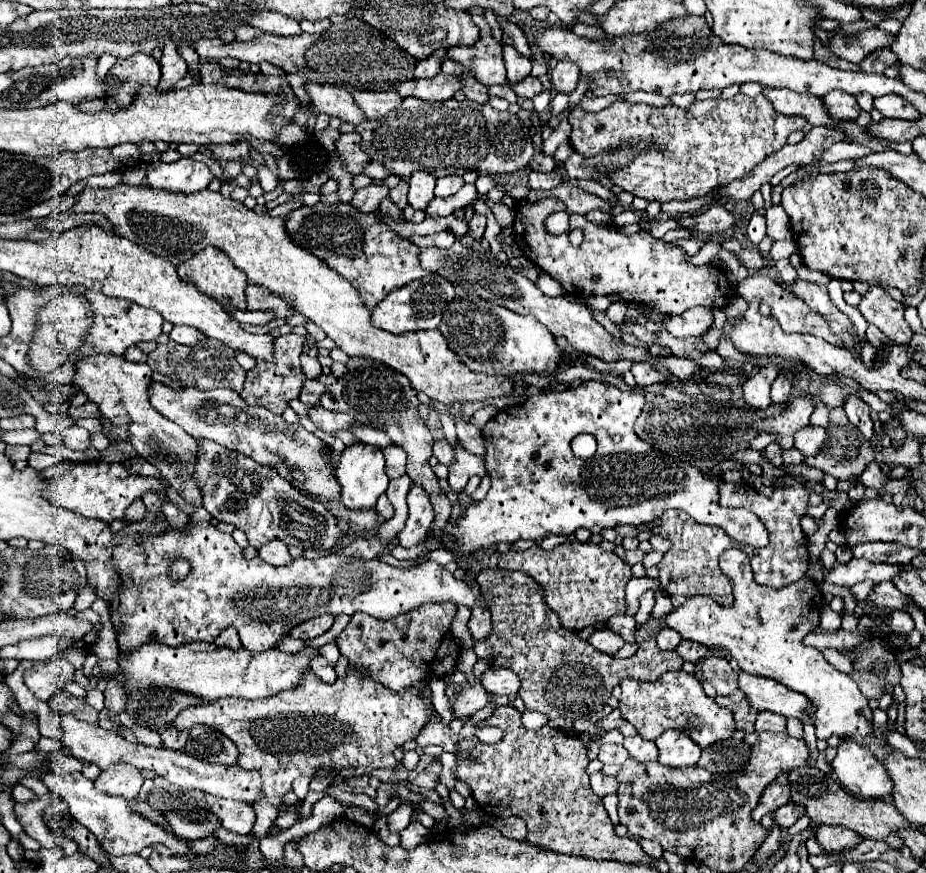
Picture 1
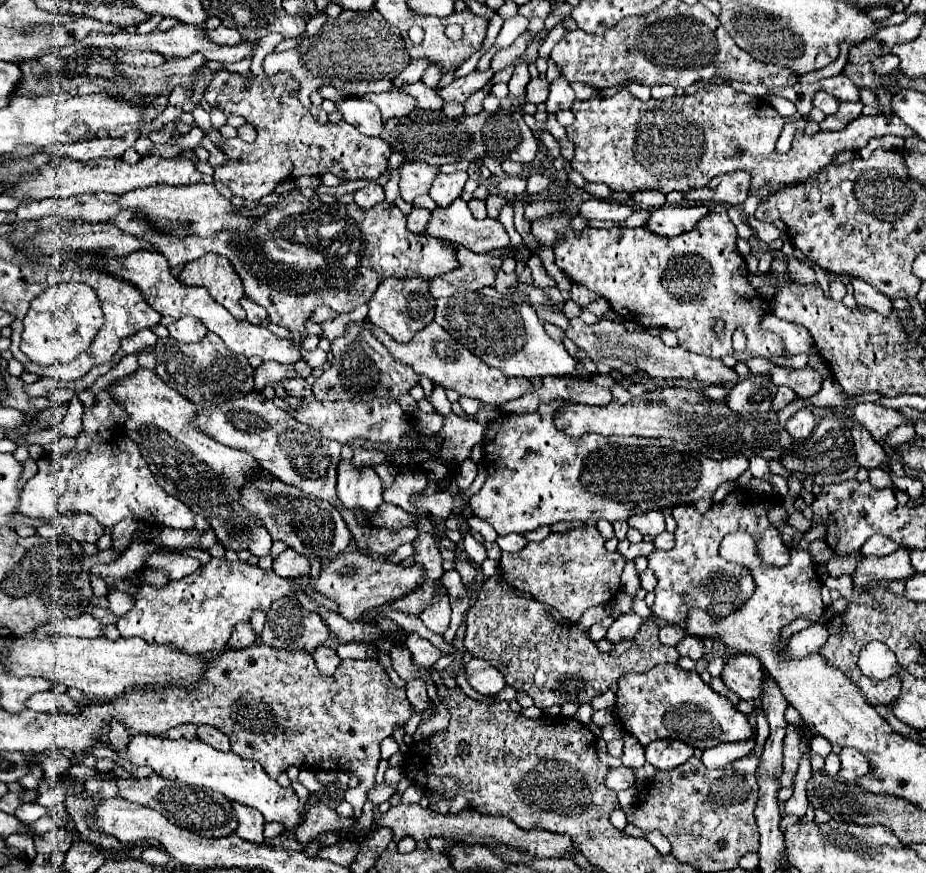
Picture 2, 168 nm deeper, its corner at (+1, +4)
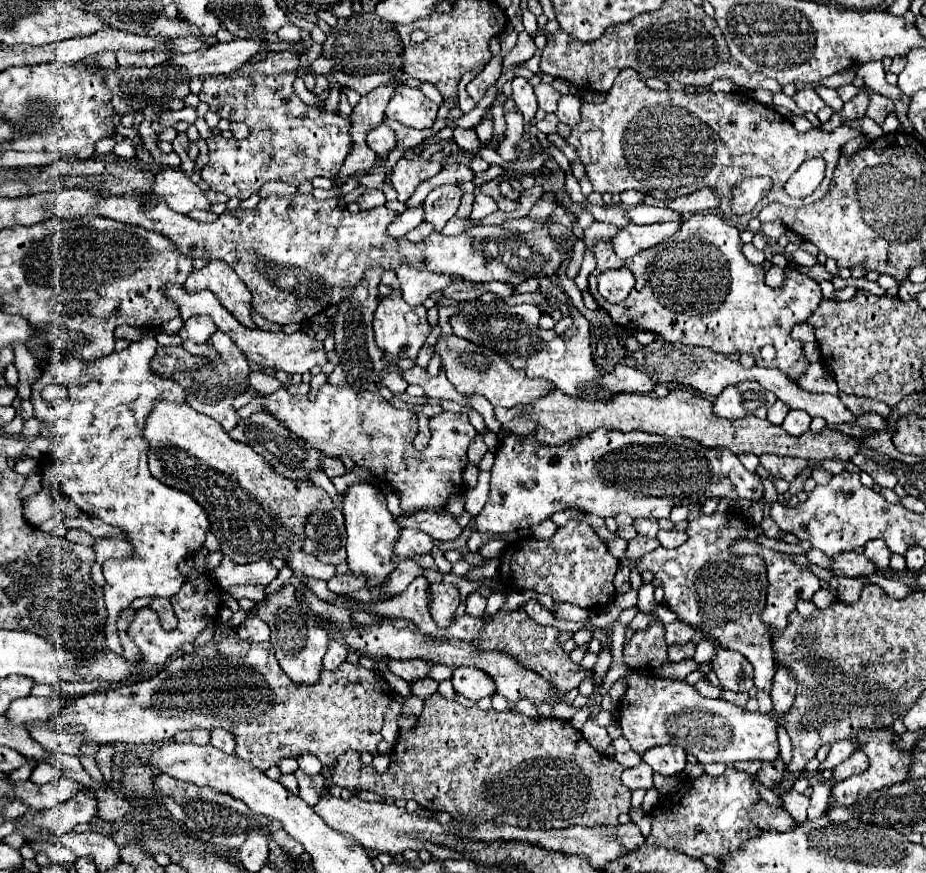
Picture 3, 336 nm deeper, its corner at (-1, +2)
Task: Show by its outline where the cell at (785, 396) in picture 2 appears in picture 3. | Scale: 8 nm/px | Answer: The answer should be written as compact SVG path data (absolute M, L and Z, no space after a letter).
M777 399L775 401L775 405L769 409L769 413L767 413L767 419L771 421L771 423L777 423L777 425L781 425L783 423L783 419L787 417L787 413L789 413L789 409Z

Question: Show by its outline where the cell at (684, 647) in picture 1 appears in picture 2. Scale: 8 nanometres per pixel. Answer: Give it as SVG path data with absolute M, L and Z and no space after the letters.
M685 635L681 639L681 643L677 643L675 649L679 651L681 657L689 657L693 661L699 661L703 657L703 639L693 637L693 635Z

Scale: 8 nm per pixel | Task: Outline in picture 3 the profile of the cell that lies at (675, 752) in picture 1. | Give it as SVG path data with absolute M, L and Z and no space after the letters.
M663 745L663 747L655 747L649 749L643 755L643 761L661 775L677 775L685 769L687 765L687 753L683 749L677 749L675 745Z

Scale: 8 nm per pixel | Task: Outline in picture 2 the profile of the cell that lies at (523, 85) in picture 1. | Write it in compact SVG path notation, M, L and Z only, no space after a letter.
M539 77L531 79L531 83L527 85L527 101L539 105L539 103L545 103L547 95L549 95L549 81Z

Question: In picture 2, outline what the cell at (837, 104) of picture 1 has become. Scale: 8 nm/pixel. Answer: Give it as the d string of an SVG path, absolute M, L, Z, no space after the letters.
M817 91L815 97L813 97L813 105L817 109L821 109L825 115L833 115L837 111L837 107L839 107L839 101L833 95L825 93L825 91Z

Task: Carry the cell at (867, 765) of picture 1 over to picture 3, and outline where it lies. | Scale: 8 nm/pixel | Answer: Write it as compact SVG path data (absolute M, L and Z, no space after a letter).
M857 749L857 751L853 751L851 757L847 757L841 765L837 765L837 767L833 769L833 777L835 777L835 781L843 781L843 779L847 779L847 777L851 777L851 775L863 773L863 771L867 769L867 765L869 765L867 755Z

